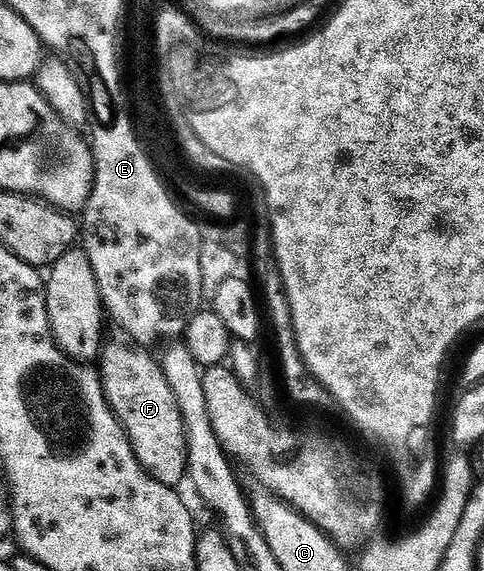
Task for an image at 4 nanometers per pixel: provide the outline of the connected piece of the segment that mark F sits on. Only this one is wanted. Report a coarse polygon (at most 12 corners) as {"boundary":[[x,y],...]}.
{"boundary":[[133,342],[104,345],[105,397],[141,467],[176,489],[185,423],[165,371]]}

